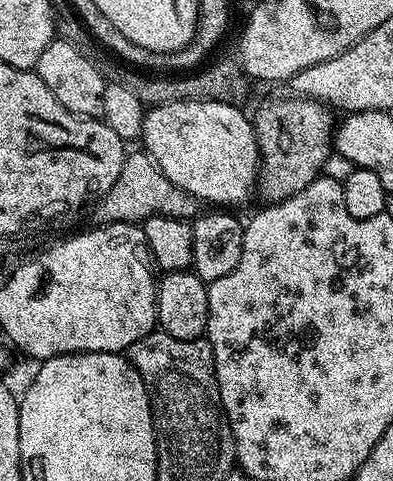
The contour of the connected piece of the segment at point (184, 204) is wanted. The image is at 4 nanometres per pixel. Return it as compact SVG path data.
M146 150L128 151L123 157L121 174L117 174L117 182L105 195L98 197L95 208L96 221L99 224L122 224L124 222L142 222L151 216L168 216L178 220L190 221L200 215L201 202L195 196L188 196L181 186L169 182L157 166L157 162Z

